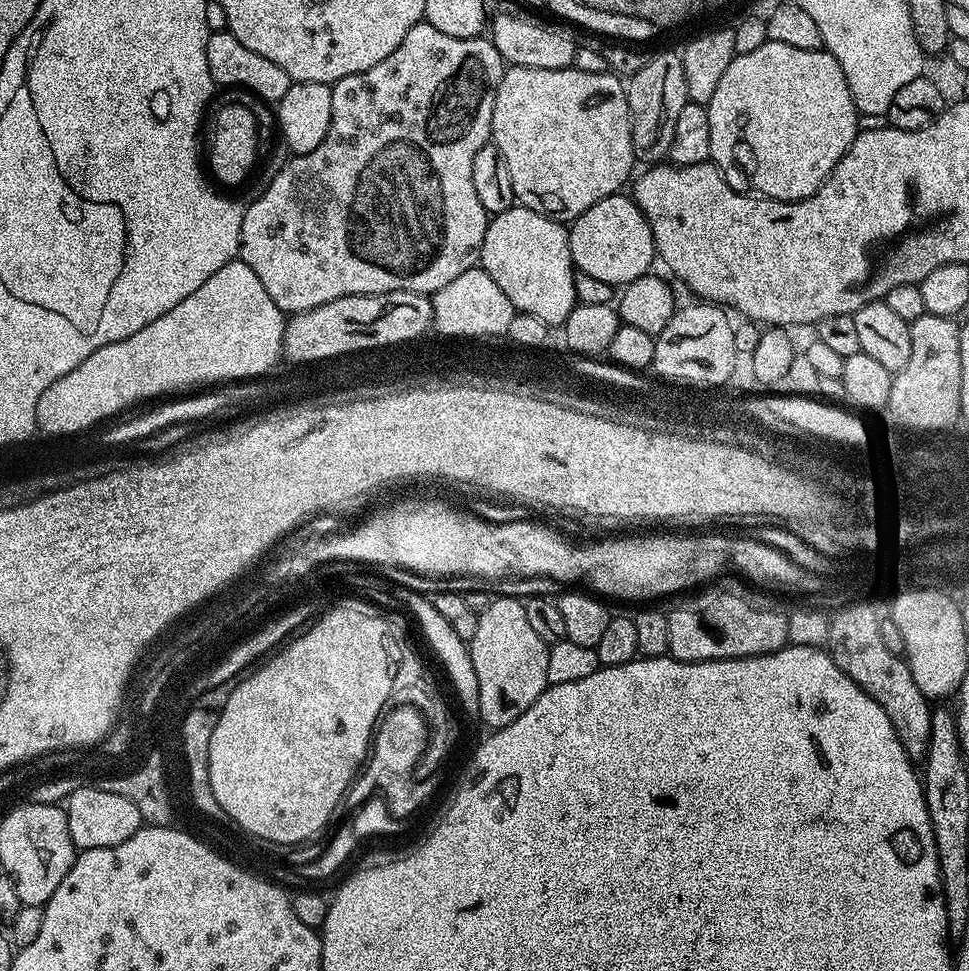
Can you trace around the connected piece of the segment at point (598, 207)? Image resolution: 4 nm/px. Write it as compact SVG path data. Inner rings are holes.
M628 194L607 196L602 202L594 202L590 210L571 221L568 241L573 265L613 286L625 286L640 276L649 275L651 268L648 267L657 259L650 222L646 222L644 211Z

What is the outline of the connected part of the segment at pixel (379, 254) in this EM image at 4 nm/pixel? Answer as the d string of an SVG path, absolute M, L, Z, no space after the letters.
M421 22L412 27L406 38L402 38L402 46L398 46L390 58L382 58L378 66L350 74L332 85L332 117L326 138L322 138L313 152L293 155L292 161L269 182L268 189L244 209L239 259L244 260L254 274L258 274L258 282L266 286L266 294L274 298L281 312L309 312L343 296L383 292L431 294L454 282L458 274L466 274L466 270L477 267L490 213L482 206L482 202L478 202L478 193L474 190L474 154L478 154L478 150L482 150L482 146L492 139L494 94L498 94L498 82L502 82L505 67L506 62L491 39L480 36L450 38L450 34L442 34L442 30L434 30L434 26Z

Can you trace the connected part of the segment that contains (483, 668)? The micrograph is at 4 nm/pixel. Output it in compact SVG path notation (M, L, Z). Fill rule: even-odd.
M504 596L493 599L490 610L486 610L478 616L478 631L470 641L470 649L473 658L474 671L478 676L478 710L479 719L484 719L489 724L489 729L505 728L510 726L534 702L548 689L548 675L546 674L546 662L548 661L549 645L538 638L537 632L530 627L530 621L526 619L526 610L518 599L511 600Z

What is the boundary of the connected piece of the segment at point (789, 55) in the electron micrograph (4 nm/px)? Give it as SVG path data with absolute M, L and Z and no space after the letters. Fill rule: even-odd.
M768 40L758 50L750 50L750 54L736 55L726 66L726 74L718 81L714 89L714 98L706 106L710 118L710 157L717 165L732 164L737 160L748 171L752 184L761 197L770 200L805 200L810 198L826 182L826 178L836 169L838 162L848 153L848 147L856 140L858 131L858 113L856 103L852 101L850 86L846 82L846 74L842 74L842 66L827 50L798 50L798 46L786 46L786 42Z

